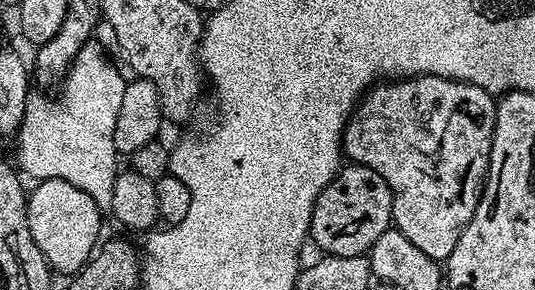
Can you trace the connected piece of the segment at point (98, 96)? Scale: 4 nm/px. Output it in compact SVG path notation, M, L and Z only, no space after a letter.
M95 40L84 43L65 75L56 98L31 95L17 130L17 167L35 181L62 179L94 198L103 214L111 213L120 155L114 148L114 127L127 82Z

